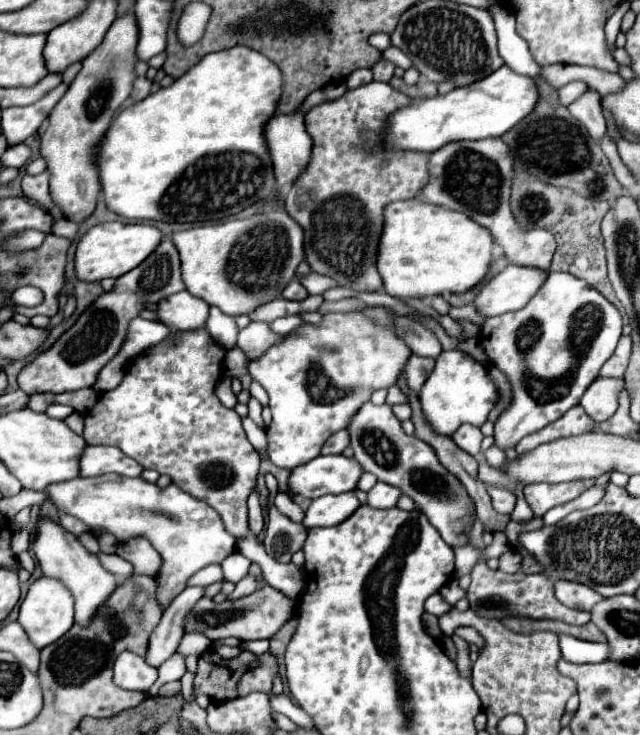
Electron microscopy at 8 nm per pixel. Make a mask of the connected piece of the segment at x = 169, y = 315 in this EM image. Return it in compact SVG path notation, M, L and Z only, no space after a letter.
M180 291L158 303L158 317L162 323L172 325L180 331L200 329L208 319L210 305L188 291Z

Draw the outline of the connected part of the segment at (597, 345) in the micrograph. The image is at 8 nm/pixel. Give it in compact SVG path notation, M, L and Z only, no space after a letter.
M550 273L548 281L524 309L490 317L480 331L480 345L492 363L496 363L496 367L508 375L508 381L514 389L512 405L498 417L494 425L494 445L502 451L514 449L522 437L544 429L562 417L566 409L578 405L588 385L598 377L604 361L614 353L620 335L622 317L618 309L600 291L570 273Z

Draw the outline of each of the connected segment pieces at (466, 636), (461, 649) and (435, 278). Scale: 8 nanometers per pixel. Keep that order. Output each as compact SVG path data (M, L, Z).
M458 627L458 629L456 629L456 633L458 633L466 643L476 645L478 649L482 649L482 647L484 647L484 637L482 637L476 629L472 629L472 627Z
M452 635L452 641L454 641L456 647L458 647L458 661L456 661L456 665L458 665L458 669L460 669L460 673L462 673L464 677L470 677L468 669L472 669L472 661L470 661L470 657L468 657L468 645L466 645L458 635Z
M420 199L410 201L394 201L386 207L384 213L384 231L380 237L378 249L378 271L384 279L384 291L400 301L408 299L424 299L434 295L448 293L466 293L480 285L490 273L492 265L492 235L486 227L474 223L470 217L450 211L432 203L424 203Z

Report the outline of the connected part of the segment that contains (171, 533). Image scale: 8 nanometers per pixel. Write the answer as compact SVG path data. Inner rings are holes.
M100 475L52 483L46 493L60 511L78 517L88 527L102 527L114 533L122 543L130 537L146 537L162 557L160 573L155 577L158 585L156 597L162 609L168 609L172 599L186 589L188 579L196 571L210 563L222 563L236 549L236 539L226 531L218 513L176 485L168 485L160 491L156 485L142 479L136 481L122 475Z

